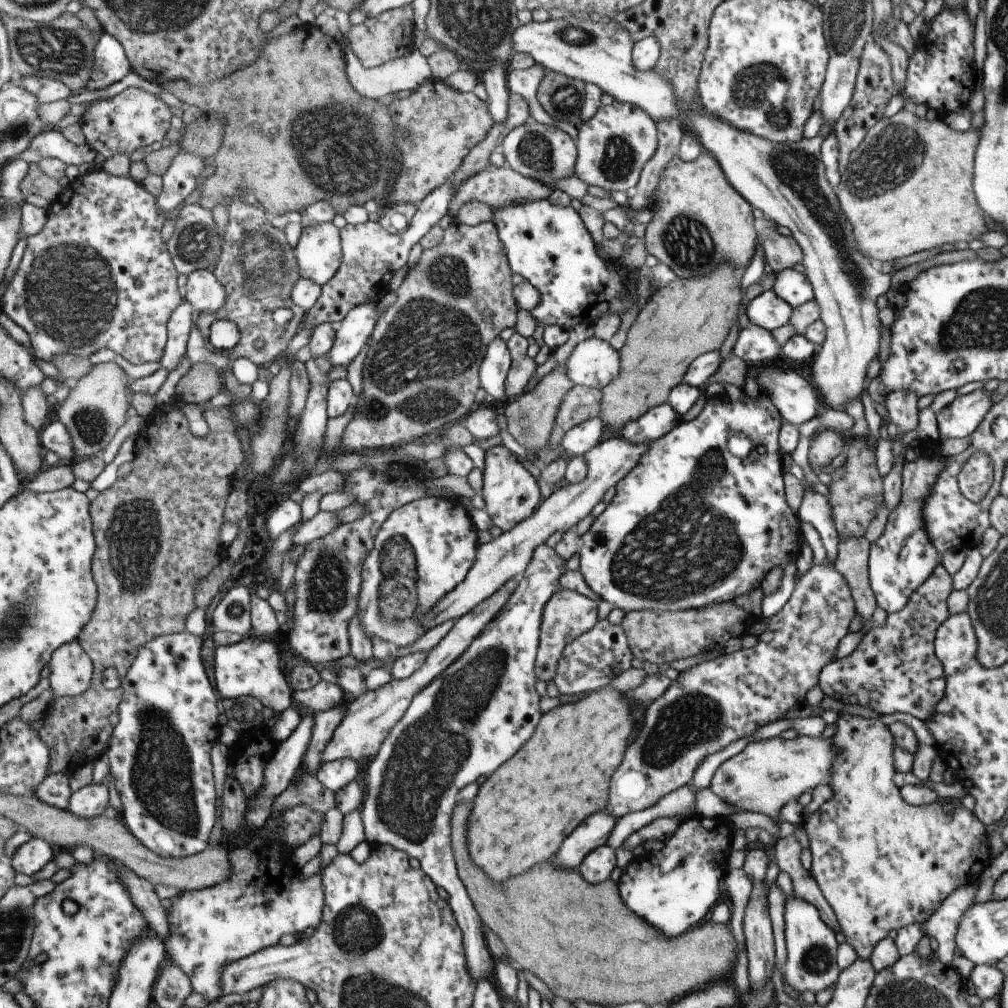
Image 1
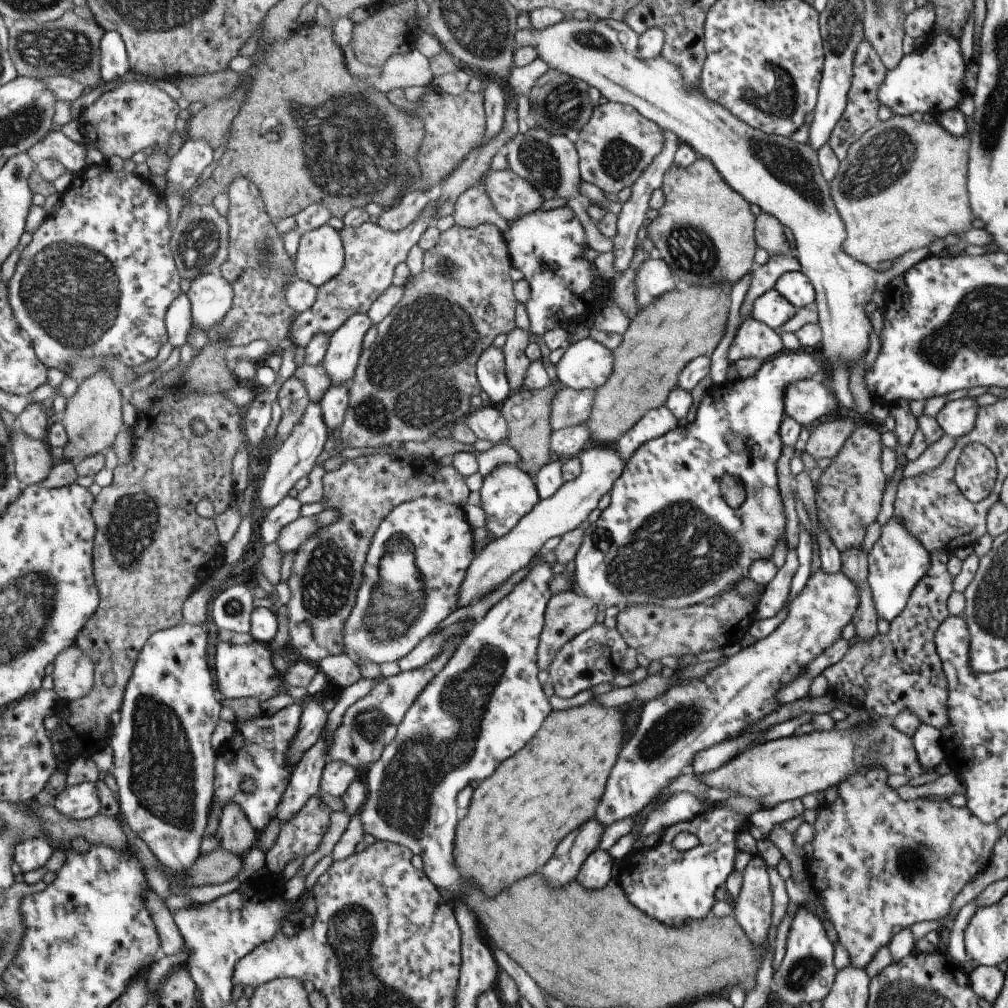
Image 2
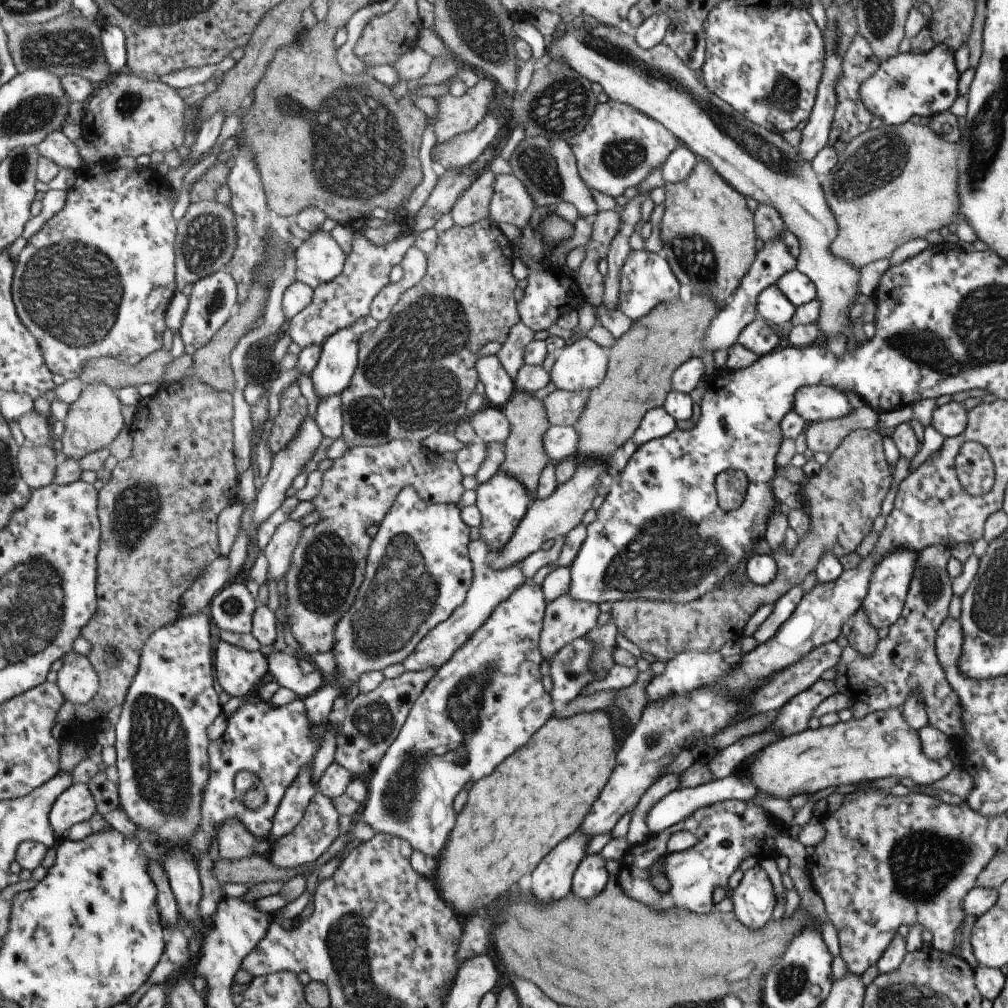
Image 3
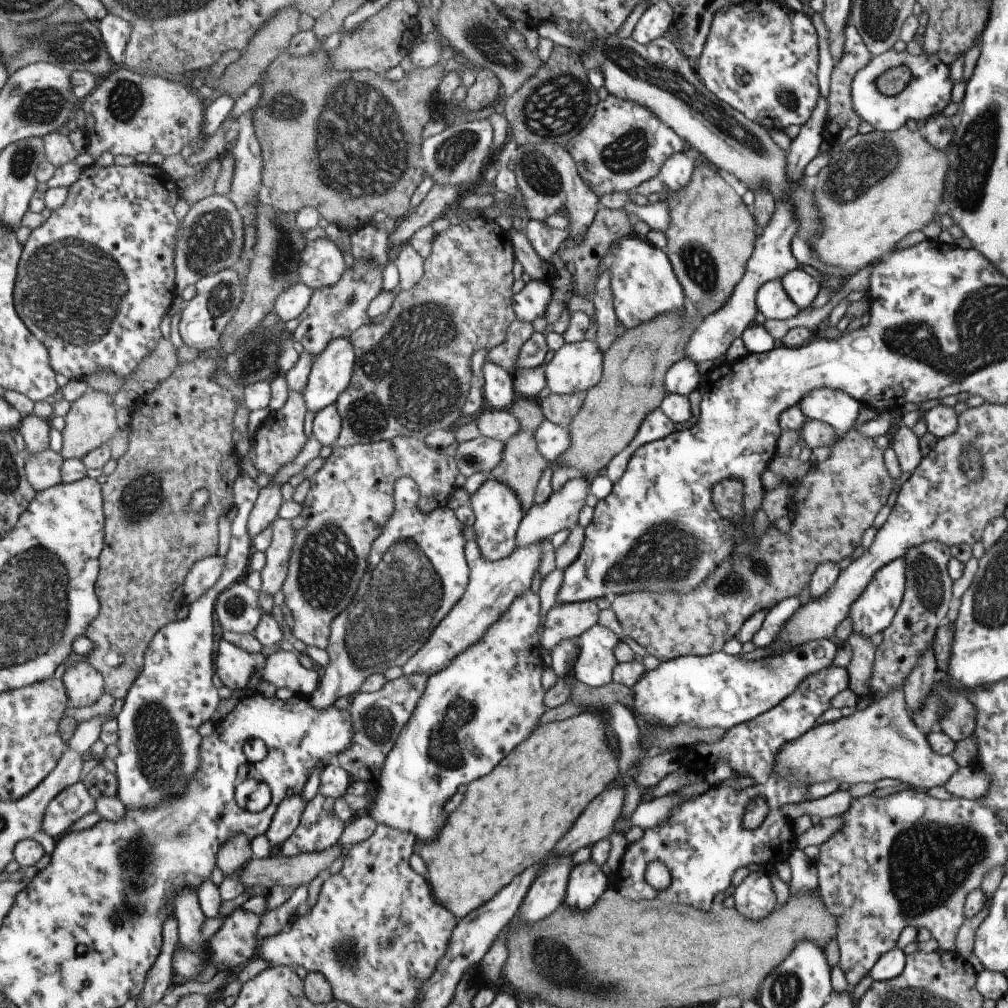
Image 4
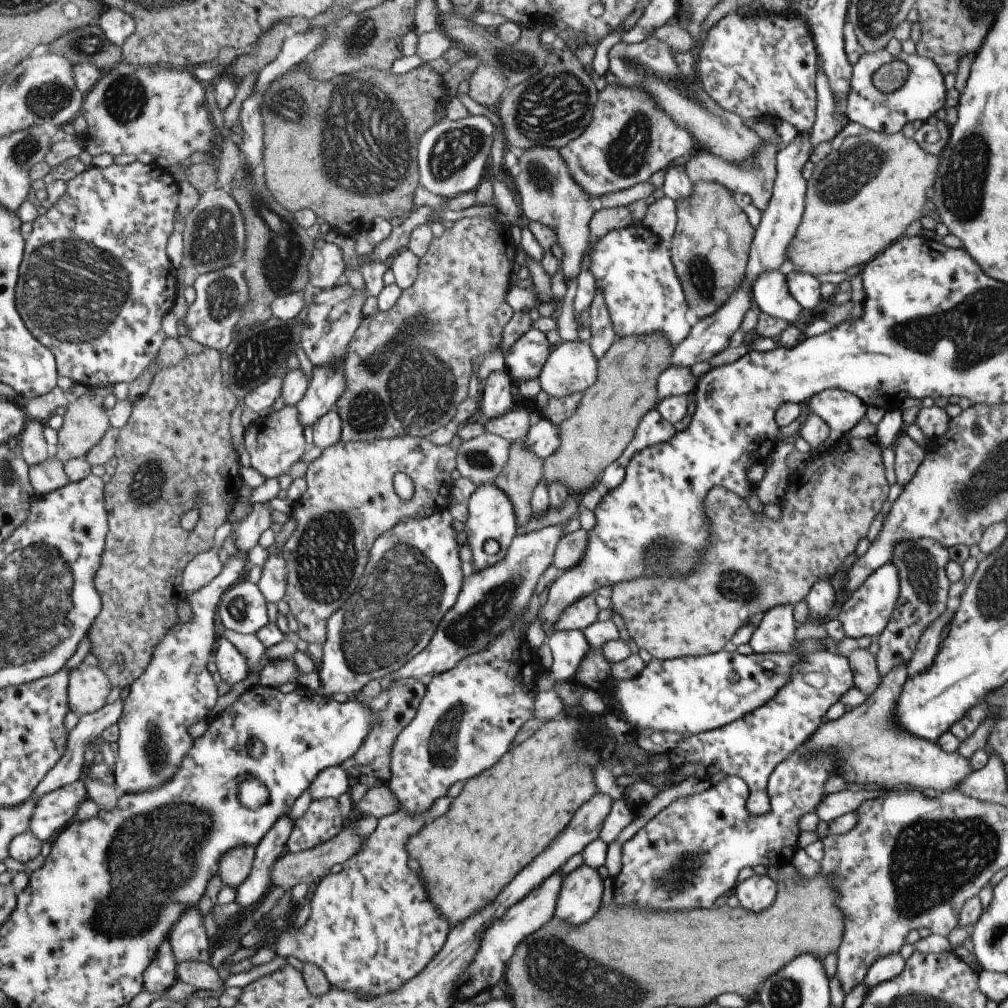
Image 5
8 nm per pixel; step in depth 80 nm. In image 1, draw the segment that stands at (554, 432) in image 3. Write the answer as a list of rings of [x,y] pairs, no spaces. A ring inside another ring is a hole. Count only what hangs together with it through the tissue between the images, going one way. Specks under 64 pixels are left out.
[[[593,417],[569,431],[565,435],[561,448],[571,456],[586,455],[603,438],[606,438],[604,424],[599,417]]]

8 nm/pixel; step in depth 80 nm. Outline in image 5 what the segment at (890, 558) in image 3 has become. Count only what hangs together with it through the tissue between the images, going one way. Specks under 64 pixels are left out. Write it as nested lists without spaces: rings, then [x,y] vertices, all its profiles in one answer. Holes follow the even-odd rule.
[[[885,563],[874,570],[849,598],[841,605],[836,619],[842,626],[843,636],[849,638],[863,638],[863,636],[878,635],[889,620],[897,597],[899,596],[898,570],[893,563]]]

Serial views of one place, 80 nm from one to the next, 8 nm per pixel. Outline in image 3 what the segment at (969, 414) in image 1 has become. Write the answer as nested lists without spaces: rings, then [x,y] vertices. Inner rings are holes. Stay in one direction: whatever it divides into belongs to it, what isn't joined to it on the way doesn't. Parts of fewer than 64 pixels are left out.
[[[949,401],[938,406],[932,413],[931,426],[944,437],[954,437],[965,430],[967,411],[963,403]]]

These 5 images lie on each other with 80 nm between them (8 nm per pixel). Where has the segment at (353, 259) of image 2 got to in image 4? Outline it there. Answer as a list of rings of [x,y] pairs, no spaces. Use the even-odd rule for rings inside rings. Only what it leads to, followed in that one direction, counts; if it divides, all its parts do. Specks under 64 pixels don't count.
[[[357,259],[352,267],[346,268],[336,285],[315,290],[309,306],[297,319],[299,324],[293,333],[295,340],[317,358],[333,339],[350,337],[361,326],[369,325],[368,310],[373,299],[384,290],[385,269],[386,266],[375,261],[368,263]]]

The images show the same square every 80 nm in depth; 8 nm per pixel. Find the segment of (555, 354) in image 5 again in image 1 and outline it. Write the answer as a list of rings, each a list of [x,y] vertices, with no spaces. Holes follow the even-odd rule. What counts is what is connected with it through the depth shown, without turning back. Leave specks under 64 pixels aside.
[[[595,336],[581,341],[565,364],[571,380],[576,385],[585,385],[589,388],[602,389],[620,374],[620,356],[617,356],[612,345]]]

